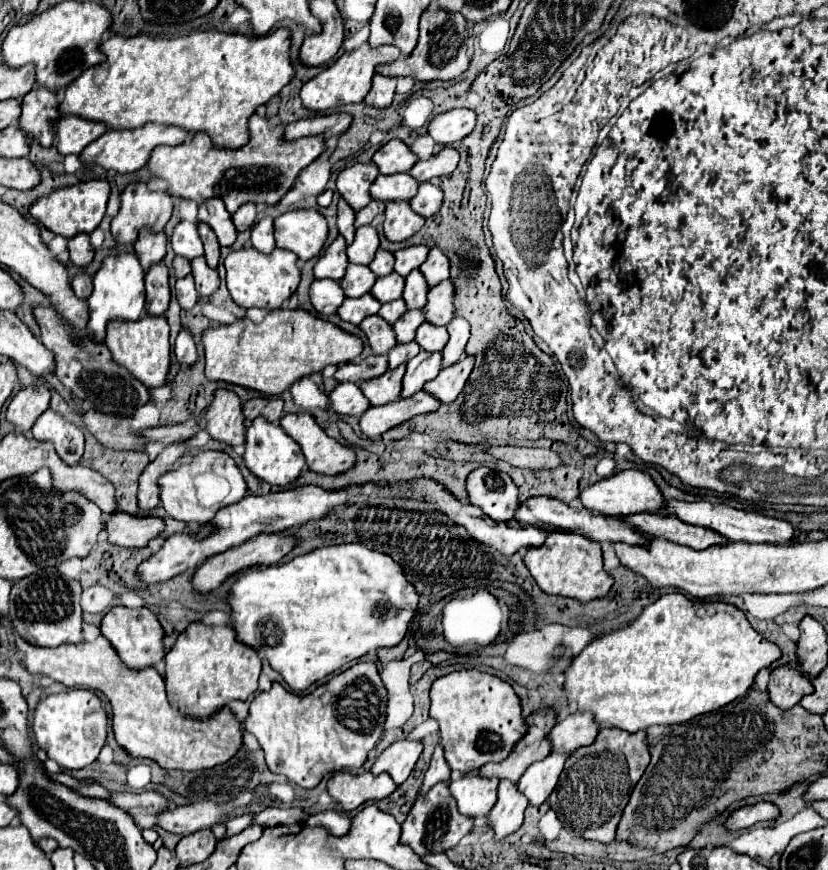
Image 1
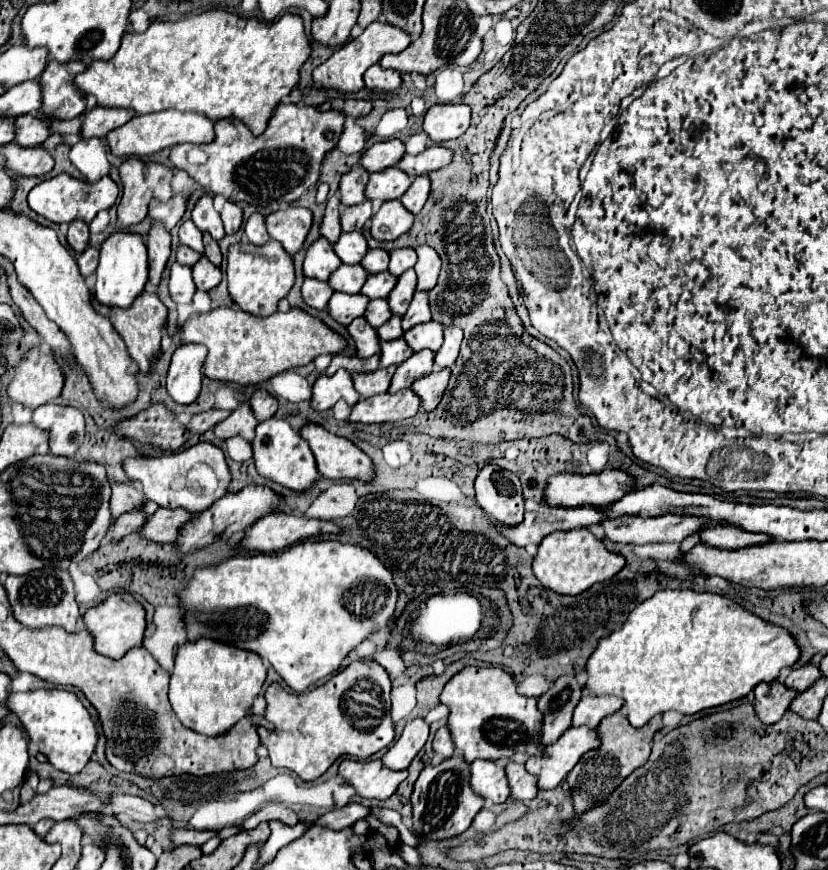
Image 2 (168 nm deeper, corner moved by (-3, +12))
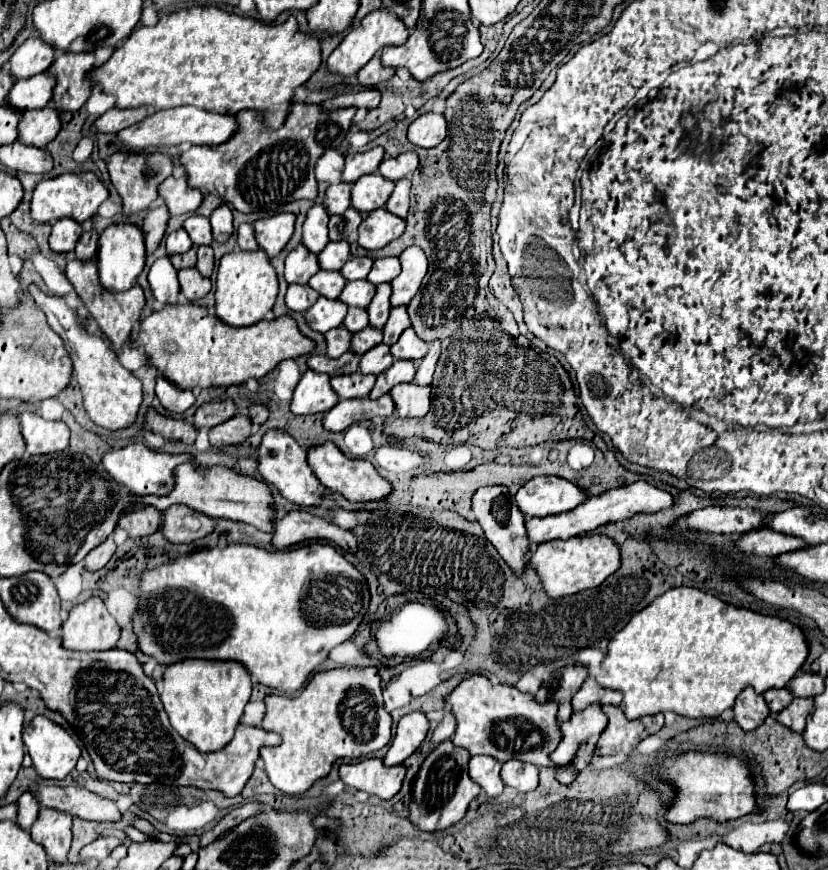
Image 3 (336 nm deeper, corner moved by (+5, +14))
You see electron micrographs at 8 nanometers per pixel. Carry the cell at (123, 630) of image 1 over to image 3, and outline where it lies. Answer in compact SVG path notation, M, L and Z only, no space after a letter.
M92 596L86 602L74 606L70 610L68 620L62 624L62 644L68 650L78 650L78 652L98 652L98 650L110 650L116 646L120 640L120 626L108 612L106 604L102 598Z

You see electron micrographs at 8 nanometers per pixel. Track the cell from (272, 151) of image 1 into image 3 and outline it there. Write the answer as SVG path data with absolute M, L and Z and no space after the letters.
M292 102L284 124L278 130L264 130L256 112L240 110L236 114L236 132L228 142L216 146L194 145L182 152L180 162L186 168L188 186L218 194L214 184L220 180L226 188L226 202L240 212L256 212L260 216L272 216L280 206L294 200L314 200L318 194L314 164L328 148L340 146L354 114L356 108L324 112L316 104Z

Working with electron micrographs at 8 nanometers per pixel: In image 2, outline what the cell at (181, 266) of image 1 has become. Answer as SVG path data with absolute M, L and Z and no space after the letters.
M180 246L178 252L176 252L176 260L180 264L184 264L184 266L190 266L190 268L200 260L200 256L202 256L200 252L196 252L196 250L188 248L188 246Z

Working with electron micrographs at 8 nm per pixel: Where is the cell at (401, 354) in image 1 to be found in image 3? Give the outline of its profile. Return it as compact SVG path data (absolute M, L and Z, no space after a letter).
M376 344L372 350L368 350L366 354L360 356L360 372L364 374L382 374L384 370L388 370L392 366L394 358L390 354L390 346L388 344Z

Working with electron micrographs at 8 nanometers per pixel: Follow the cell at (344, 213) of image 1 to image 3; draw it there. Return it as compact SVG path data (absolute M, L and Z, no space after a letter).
M314 204L308 210L306 222L304 222L304 234L302 234L302 244L308 246L314 254L322 252L324 246L330 242L328 238L328 212L322 204Z

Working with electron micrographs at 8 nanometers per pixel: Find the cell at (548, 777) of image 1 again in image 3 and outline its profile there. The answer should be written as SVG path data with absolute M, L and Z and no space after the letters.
M588 706L588 710L576 712L576 714L572 714L572 718L568 722L562 722L560 724L562 740L560 740L558 748L550 754L550 760L556 762L554 766L570 764L574 760L580 744L590 740L592 736L596 740L602 734L602 730L606 728L606 722L608 720L600 706Z

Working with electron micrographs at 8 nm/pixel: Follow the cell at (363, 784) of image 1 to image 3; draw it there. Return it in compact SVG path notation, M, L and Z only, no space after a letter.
M380 758L340 766L340 778L344 784L356 790L364 790L382 800L390 800L400 790L404 774L406 768L402 764L386 768Z

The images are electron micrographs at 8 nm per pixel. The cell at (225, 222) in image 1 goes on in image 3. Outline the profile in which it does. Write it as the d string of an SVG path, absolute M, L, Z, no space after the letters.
M192 214L186 222L184 228L188 230L194 246L202 246L202 244L212 244L212 230L210 230L210 220L206 216L200 214Z

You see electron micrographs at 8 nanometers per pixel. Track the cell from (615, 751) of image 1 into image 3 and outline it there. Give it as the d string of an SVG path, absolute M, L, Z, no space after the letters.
M602 706L602 710L608 716L608 726L598 738L596 744L598 756L612 756L618 752L630 754L640 740L644 740L650 734L656 734L664 726L662 714L626 720L620 706Z

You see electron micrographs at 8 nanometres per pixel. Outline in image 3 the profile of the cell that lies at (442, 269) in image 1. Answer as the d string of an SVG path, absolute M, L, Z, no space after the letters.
M410 246L400 254L402 262L402 272L392 280L392 306L402 306L408 304L416 292L420 290L422 278L426 276L428 270L428 260L426 254L420 246Z

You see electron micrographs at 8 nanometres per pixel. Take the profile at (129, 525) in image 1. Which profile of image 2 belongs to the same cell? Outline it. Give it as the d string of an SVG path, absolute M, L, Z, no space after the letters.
M158 508L146 522L146 526L140 530L140 534L148 540L162 542L162 544L174 544L178 540L178 532L184 524L188 524L194 518L192 512L184 508Z

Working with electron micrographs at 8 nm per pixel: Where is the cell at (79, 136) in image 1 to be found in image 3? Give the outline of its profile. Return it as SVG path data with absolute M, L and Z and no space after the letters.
M110 108L108 112L104 112L102 116L98 116L94 120L94 128L98 132L118 132L122 128L128 128L136 122L140 122L142 118L146 118L152 110L148 108L136 108L136 110L120 110L120 108Z

